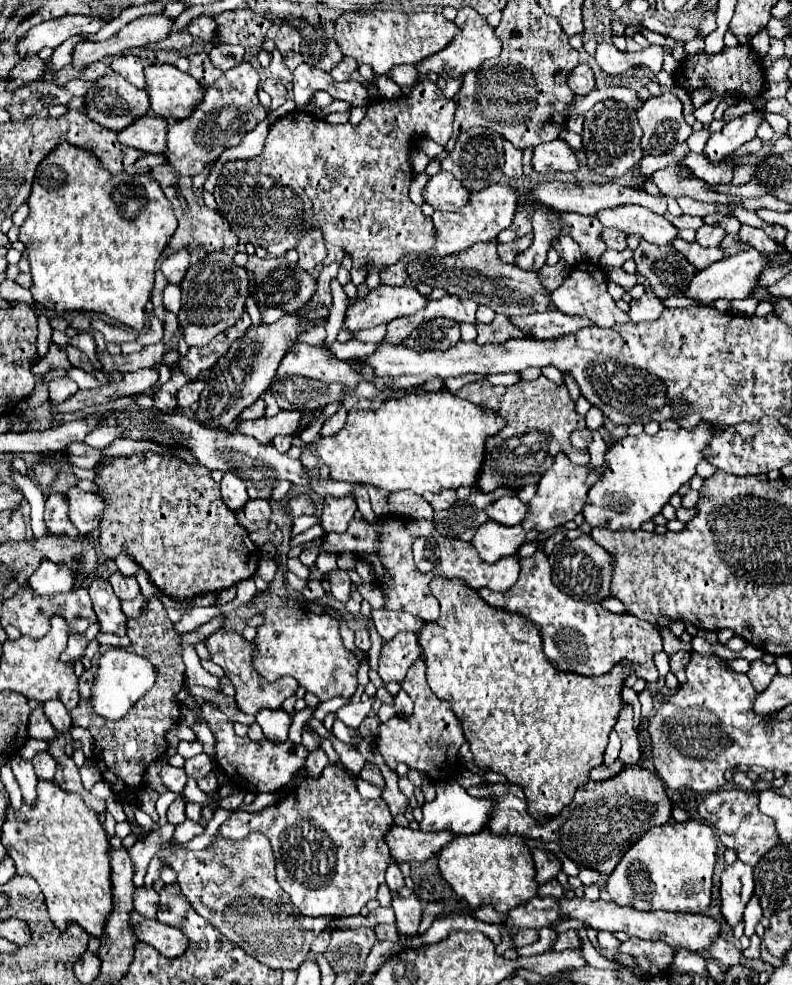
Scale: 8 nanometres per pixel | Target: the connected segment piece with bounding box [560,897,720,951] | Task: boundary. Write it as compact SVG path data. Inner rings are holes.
M562 897L560 909L562 909L562 915L570 915L574 919L580 919L586 925L590 925L592 929L606 929L612 933L624 931L624 933L640 937L640 939L666 941L670 947L686 947L688 951L700 951L700 949L708 947L718 937L718 931L720 931L720 925L706 915L672 913L672 911L638 911L638 909L630 909L624 905L614 905L612 901L606 903L602 899L590 901L586 897L582 897L582 899Z

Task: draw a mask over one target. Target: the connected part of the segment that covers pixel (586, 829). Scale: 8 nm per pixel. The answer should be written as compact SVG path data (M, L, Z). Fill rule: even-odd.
M626 765L616 777L610 777L606 781L588 781L586 785L582 785L576 795L574 801L564 807L558 815L548 817L544 823L538 823L530 813L528 813L528 803L524 797L524 791L518 785L508 785L504 787L504 783L496 783L496 785L476 785L467 789L467 792L474 797L488 797L494 795L498 797L498 805L492 813L492 819L488 821L488 829L494 835L522 835L526 839L534 839L540 843L556 843L562 853L572 859L576 865L580 867L588 867L594 869L602 875L610 875L614 871L614 867L620 863L620 857L642 837L642 833L646 833L650 827L654 825L664 825L672 819L672 801L666 795L666 789L662 785L662 779L656 777L652 771L648 771L646 767L636 765Z

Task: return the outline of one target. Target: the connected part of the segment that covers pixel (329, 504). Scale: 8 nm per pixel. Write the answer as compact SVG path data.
M326 497L326 505L322 509L320 523L326 533L336 531L344 533L348 529L348 523L352 521L356 513L356 499L354 497Z

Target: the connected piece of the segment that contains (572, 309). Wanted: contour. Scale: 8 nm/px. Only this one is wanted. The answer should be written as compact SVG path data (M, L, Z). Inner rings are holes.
M578 263L578 265L570 267L570 273L564 279L564 283L552 293L552 301L554 301L558 311L562 311L566 315L588 317L596 325L602 325L602 327L616 325L616 323L628 323L630 321L628 313L618 309L614 299L608 295L606 281L608 281L608 277L606 277L606 273L598 265L594 265L594 263Z

